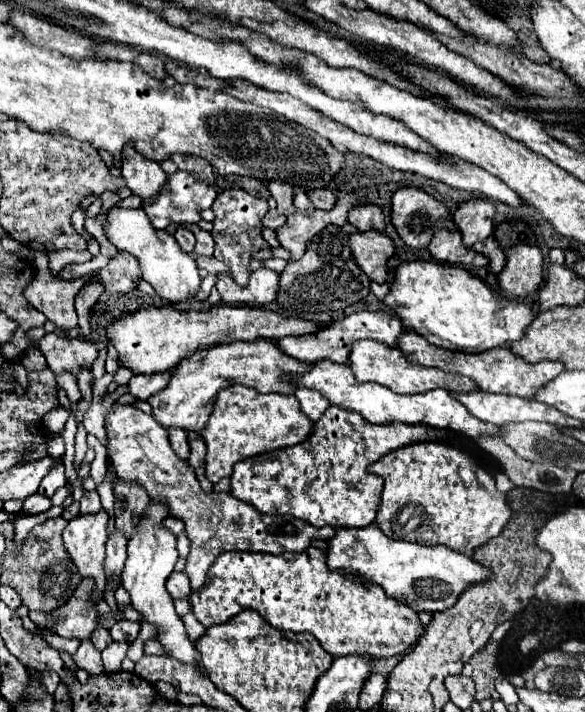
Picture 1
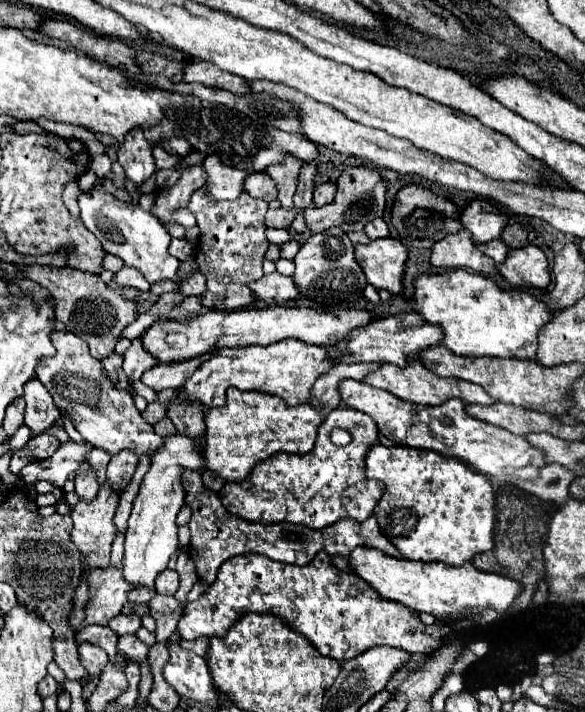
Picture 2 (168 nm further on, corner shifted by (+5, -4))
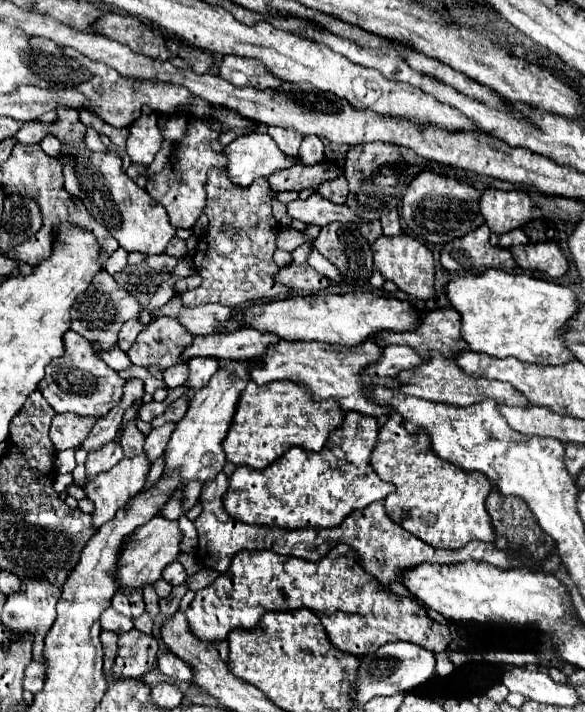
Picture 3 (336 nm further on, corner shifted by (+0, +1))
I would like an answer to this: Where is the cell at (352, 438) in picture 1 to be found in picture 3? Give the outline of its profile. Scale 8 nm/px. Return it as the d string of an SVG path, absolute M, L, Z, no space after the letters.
M348 412L342 430L350 430L350 454L338 458L330 448L310 452L290 448L282 458L264 470L238 466L230 476L224 506L230 516L270 528L336 528L350 512L384 500L396 488L384 482L370 466L370 454L378 442L378 422L360 412Z

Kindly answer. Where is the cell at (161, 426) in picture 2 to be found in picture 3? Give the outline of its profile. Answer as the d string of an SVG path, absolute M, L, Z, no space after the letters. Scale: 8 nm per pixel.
M182 394L178 400L174 400L174 402L168 406L168 410L166 410L162 416L154 418L154 420L150 422L150 426L156 428L156 426L162 426L164 422L172 422L172 420L174 420L174 422L180 422L180 420L184 418L186 410L188 410L188 398L186 398L186 394Z

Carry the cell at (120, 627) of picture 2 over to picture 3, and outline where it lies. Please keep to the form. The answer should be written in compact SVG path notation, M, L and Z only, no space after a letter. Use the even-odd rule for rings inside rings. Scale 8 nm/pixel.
M116 590L112 598L112 608L132 620L136 620L144 612L144 600L142 600L142 590ZM130 592L130 594L124 594Z

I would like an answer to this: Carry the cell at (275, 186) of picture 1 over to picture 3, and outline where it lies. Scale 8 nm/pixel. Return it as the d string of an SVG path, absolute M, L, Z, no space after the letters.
M268 128L268 134L276 140L278 148L290 156L290 158L296 158L298 156L298 148L300 148L300 142L302 142L302 134L298 134L296 130L290 130L290 128Z

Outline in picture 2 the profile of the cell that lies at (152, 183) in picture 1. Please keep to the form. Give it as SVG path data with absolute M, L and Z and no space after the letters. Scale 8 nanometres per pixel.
M133 129L125 135L125 141L117 147L117 155L127 179L131 179L137 187L141 187L157 171L151 145L143 137L141 129Z

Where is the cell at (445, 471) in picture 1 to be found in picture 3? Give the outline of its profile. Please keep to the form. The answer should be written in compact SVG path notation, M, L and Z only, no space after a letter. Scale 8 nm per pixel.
M390 414L380 430L378 446L372 452L372 468L384 482L396 486L394 496L386 496L388 516L416 538L434 548L462 548L470 540L492 542L496 538L484 500L492 488L482 472L468 472L452 462L438 458L431 450L425 430L410 434L402 428L402 418Z

